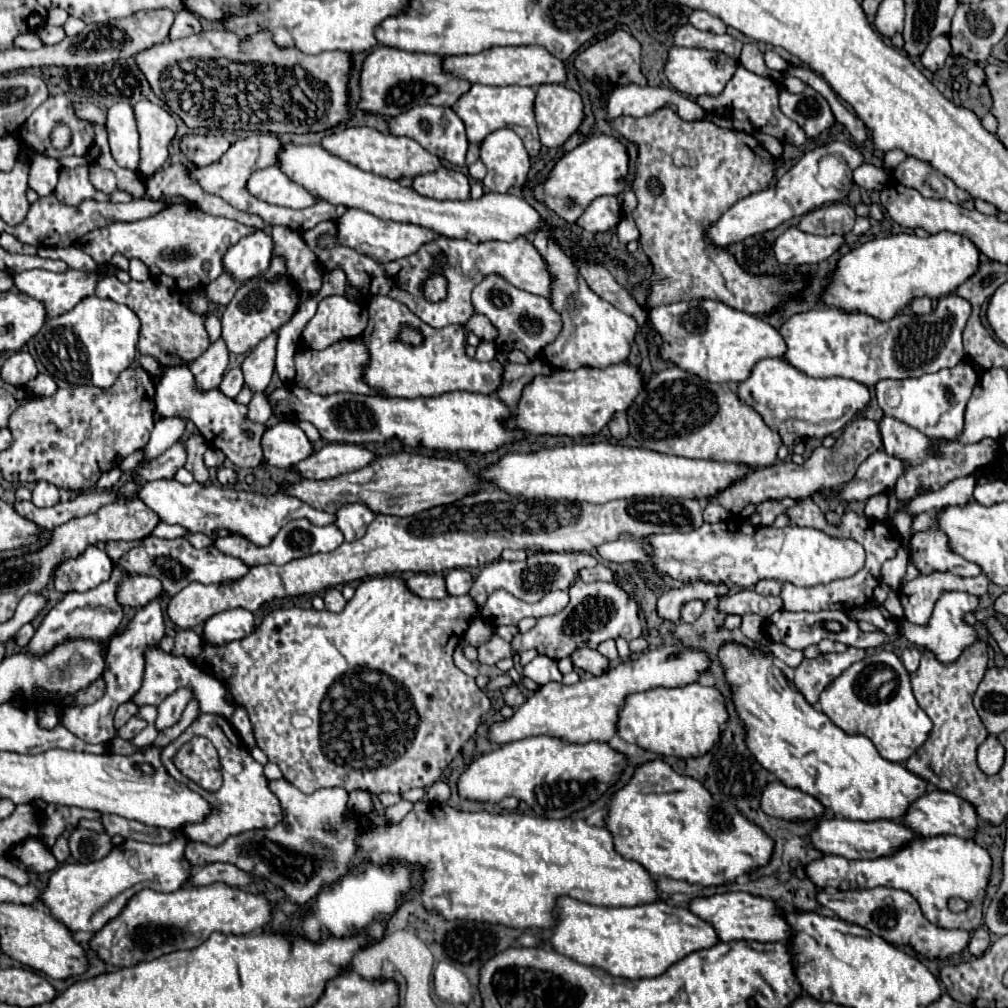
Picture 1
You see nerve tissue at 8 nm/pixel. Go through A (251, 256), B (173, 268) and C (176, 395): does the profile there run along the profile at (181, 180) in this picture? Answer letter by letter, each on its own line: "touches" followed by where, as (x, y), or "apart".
A: touches (263, 228)
B: touches (212, 214)
C: apart

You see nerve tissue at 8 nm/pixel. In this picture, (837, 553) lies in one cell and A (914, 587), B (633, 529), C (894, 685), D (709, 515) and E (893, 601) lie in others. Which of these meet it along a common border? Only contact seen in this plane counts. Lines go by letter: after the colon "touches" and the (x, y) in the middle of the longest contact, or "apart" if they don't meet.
A: apart
B: touches (649, 535)
C: apart
D: touches (716, 522)
E: apart

